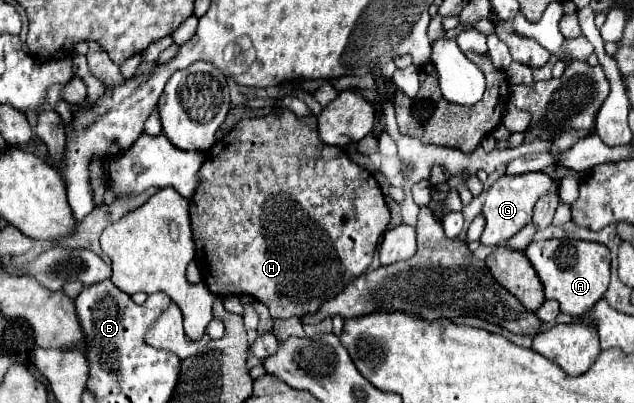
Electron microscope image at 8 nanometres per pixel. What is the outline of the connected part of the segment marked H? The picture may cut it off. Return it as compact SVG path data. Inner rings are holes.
M281 109L281 111L265 115L265 117L251 117L251 119L239 121L231 133L227 133L221 141L217 141L207 151L205 163L199 169L199 175L201 175L201 183L191 197L191 227L193 227L195 243L197 243L195 261L199 265L203 283L215 295L253 295L255 299L259 299L261 303L267 305L271 317L287 319L287 317L303 317L305 313L311 315L325 301L339 295L349 281L357 279L371 265L379 237L381 237L383 229L389 225L389 209L387 209L385 197L383 197L375 177L367 169L353 163L339 147L325 145L319 139L315 115L311 115L307 119L297 119L295 113L291 113L289 109Z

